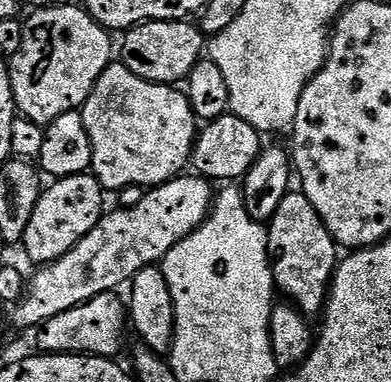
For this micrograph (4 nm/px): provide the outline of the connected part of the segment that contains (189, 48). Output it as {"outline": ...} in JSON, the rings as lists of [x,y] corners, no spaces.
{"outline":[[[192,20],[178,22],[143,22],[123,35],[124,58],[122,65],[130,68],[134,76],[142,76],[151,82],[180,84],[196,65],[202,61],[206,50],[206,35]]]}

